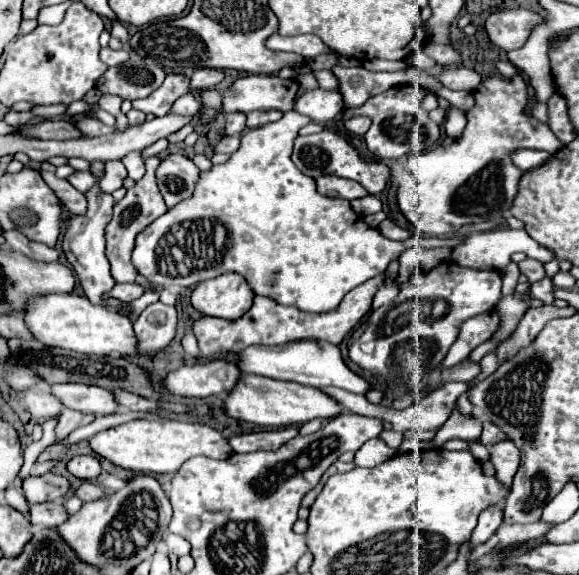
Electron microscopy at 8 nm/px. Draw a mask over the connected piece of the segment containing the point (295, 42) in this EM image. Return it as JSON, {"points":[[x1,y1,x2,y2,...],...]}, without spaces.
{"points":[[272,34,266,42,266,46,270,50,282,50,282,52,294,52,304,56,304,59,311,60,319,55,333,52,329,49,318,36,312,34,300,34,300,36,280,36,280,34]]}

